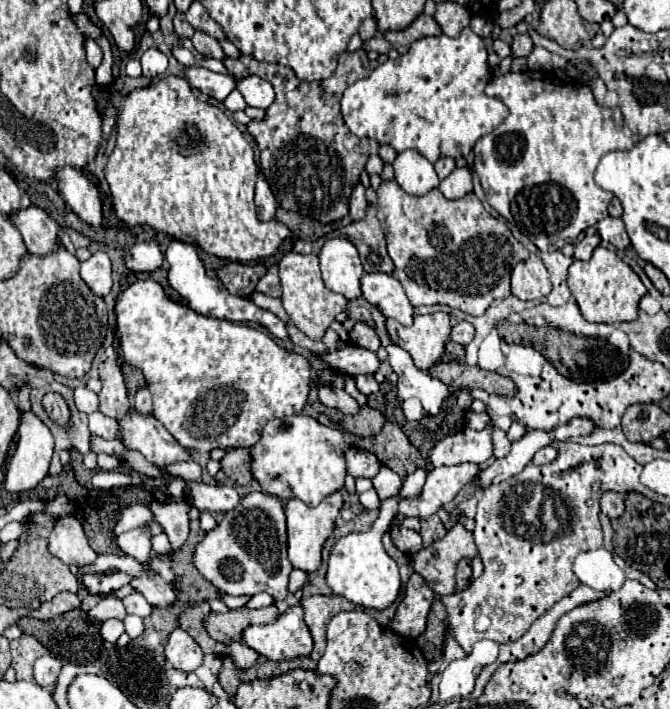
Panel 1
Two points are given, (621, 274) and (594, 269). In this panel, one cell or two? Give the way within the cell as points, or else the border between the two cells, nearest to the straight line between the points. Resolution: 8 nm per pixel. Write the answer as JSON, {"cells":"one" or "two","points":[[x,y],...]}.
{"cells":"one","points":[[600,278]]}

